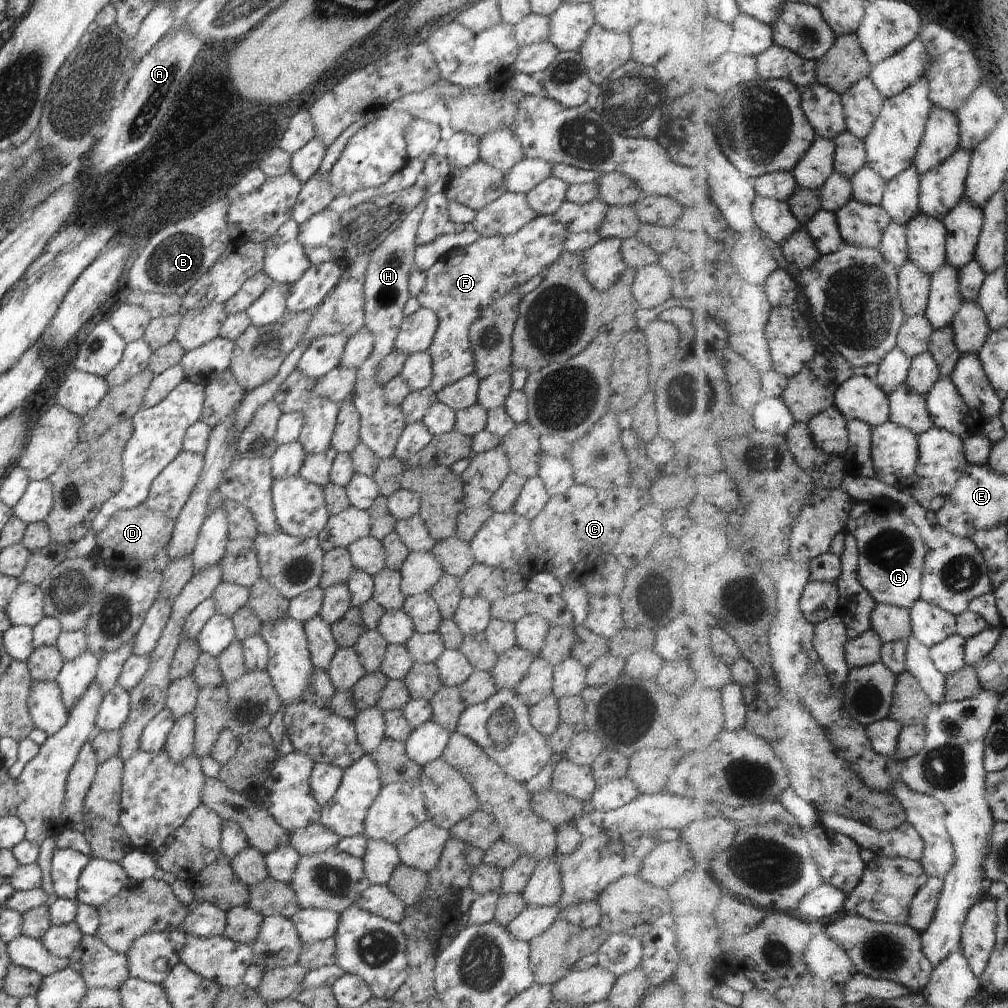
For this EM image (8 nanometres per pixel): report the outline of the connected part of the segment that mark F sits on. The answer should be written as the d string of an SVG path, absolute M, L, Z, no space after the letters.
M538 215L514 234L480 237L468 246L446 252L426 270L426 284L415 297L422 307L432 309L439 320L428 350L433 368L430 388L435 393L475 372L469 328L483 309L536 274L546 274L564 252L564 242L569 236L554 215Z

